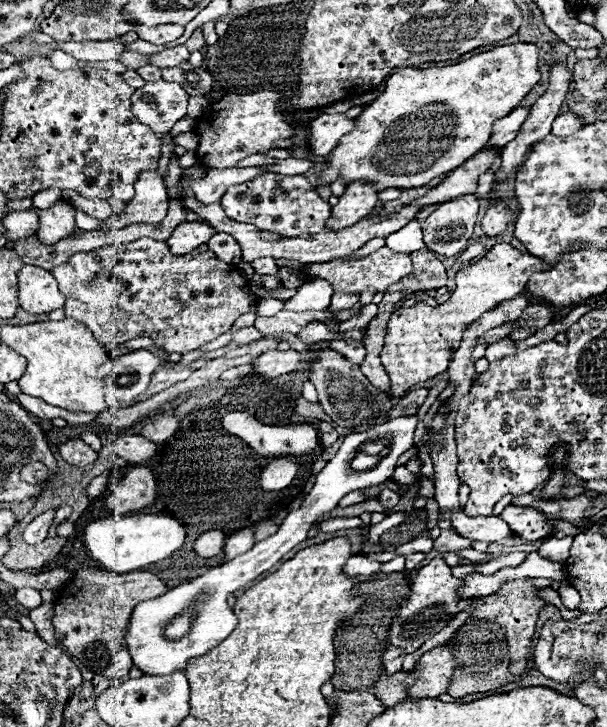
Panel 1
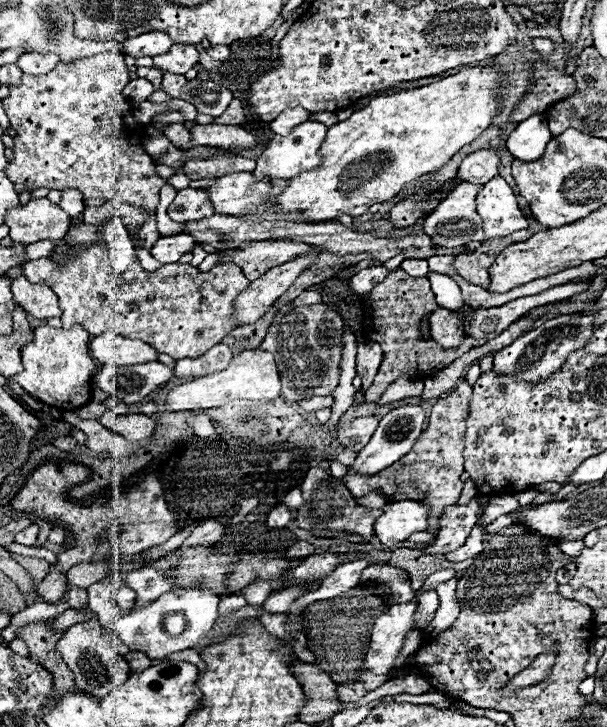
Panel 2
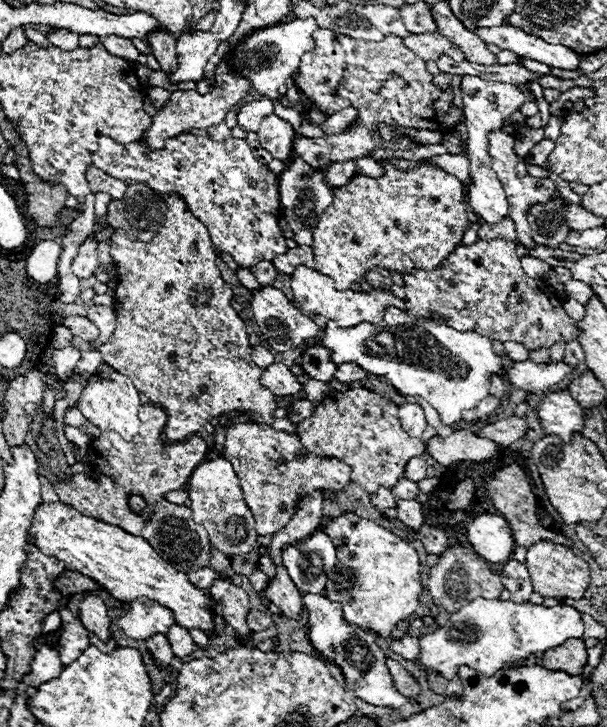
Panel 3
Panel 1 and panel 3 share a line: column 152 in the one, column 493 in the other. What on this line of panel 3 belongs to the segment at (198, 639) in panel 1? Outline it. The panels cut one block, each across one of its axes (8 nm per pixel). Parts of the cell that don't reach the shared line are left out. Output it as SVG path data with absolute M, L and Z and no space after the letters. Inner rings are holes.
M476 598L464 608L460 608L458 612L454 612L444 626L438 626L434 632L418 638L420 654L416 658L416 664L426 674L434 670L442 674L446 680L452 680L454 676L458 676L460 666L470 666L482 672L484 676L494 676L500 668L504 668L504 664L520 662L530 654L556 648L564 644L564 640L568 638L582 638L582 634L584 634L584 622L580 618L580 612L572 606L558 604L558 606L546 608L532 602L514 604L510 600L498 600L498 598L494 600ZM452 620L462 620L468 626L472 624L472 628L476 628L478 642L462 644L460 640L450 638L448 626L452 628Z

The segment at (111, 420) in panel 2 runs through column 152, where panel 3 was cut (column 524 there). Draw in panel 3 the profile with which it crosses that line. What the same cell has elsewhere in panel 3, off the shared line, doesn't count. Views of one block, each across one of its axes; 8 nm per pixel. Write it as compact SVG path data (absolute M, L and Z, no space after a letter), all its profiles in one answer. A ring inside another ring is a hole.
M510 416L510 418L498 420L498 422L490 422L484 428L476 430L474 434L480 436L480 438L488 438L488 440L500 444L500 446L510 446L512 442L520 440L524 436L524 432L526 432L524 418Z

